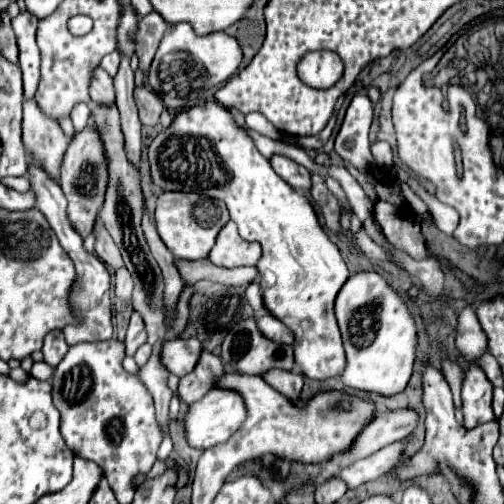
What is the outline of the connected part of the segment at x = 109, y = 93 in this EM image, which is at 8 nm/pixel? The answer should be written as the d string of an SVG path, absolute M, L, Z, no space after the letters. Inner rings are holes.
M97 67L93 71L93 77L89 79L89 95L95 105L111 105L115 101L115 91L113 91L113 81L107 71Z

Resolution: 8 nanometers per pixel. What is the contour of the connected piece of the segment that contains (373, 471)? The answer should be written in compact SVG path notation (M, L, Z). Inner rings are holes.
M405 437L397 443L391 443L383 449L379 449L377 453L361 459L361 461L355 461L353 465L345 467L339 475L343 477L343 481L347 483L347 487L357 487L365 481L373 481L377 477L381 477L383 473L391 471L395 467L395 463L399 461L399 457L403 455L405 447L409 445L411 437Z

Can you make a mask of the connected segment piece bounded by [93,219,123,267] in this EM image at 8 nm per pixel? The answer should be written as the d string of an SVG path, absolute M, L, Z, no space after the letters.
M95 223L93 227L93 235L95 235L95 253L101 261L105 261L109 267L121 267L123 265L123 259L121 259L121 253L117 249L117 245L113 243L111 235L107 233L107 229L99 223Z

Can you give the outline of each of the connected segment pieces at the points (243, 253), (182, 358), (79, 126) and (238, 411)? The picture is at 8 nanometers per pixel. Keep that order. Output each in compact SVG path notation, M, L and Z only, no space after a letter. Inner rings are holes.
M229 221L217 235L217 243L209 253L209 259L219 267L241 267L257 265L261 257L261 245L241 239L237 225Z
M171 339L165 341L161 349L161 361L169 373L183 377L191 373L197 365L197 357L201 357L203 345L197 339Z
M84 103L75 105L73 111L71 111L71 120L76 131L81 131L87 124L87 120L90 116L90 107Z
M211 389L201 401L189 407L185 415L185 435L191 447L205 451L213 445L225 443L233 433L237 433L241 421L245 421L245 401L241 401L241 397L229 389Z

